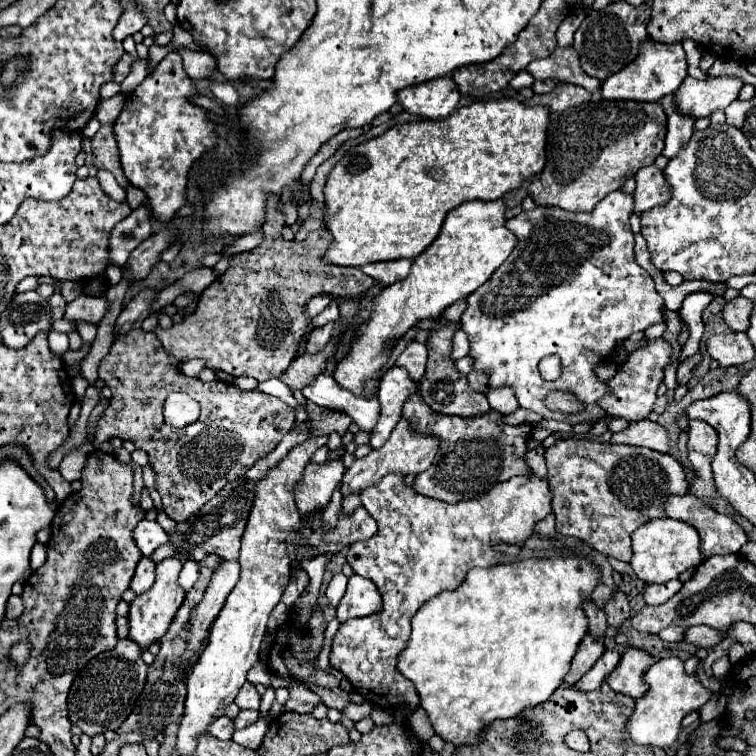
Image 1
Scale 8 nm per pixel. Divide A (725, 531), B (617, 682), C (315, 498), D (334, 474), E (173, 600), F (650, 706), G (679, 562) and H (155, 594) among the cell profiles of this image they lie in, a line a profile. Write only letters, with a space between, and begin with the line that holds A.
A
B
C D
E H
F
G

